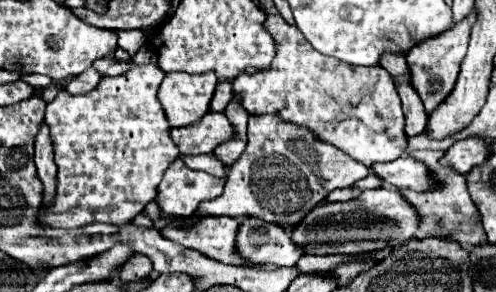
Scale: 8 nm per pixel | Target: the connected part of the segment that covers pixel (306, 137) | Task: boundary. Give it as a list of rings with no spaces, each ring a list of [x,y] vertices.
[[[248,119],[248,145],[238,161],[228,169],[224,193],[212,201],[202,201],[198,209],[184,219],[172,217],[174,227],[192,227],[206,215],[260,217],[276,225],[294,225],[306,217],[310,209],[322,203],[330,191],[352,187],[354,181],[366,177],[368,167],[350,159],[338,147],[322,143],[302,127],[282,123],[282,119]]]

